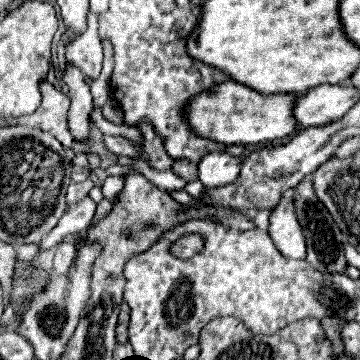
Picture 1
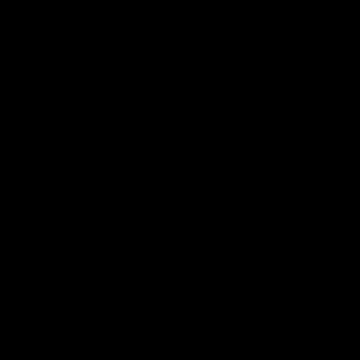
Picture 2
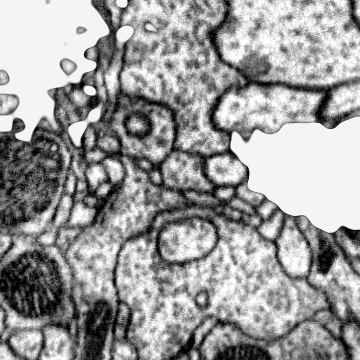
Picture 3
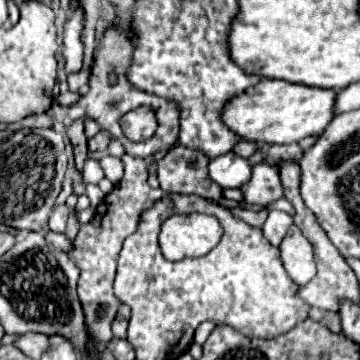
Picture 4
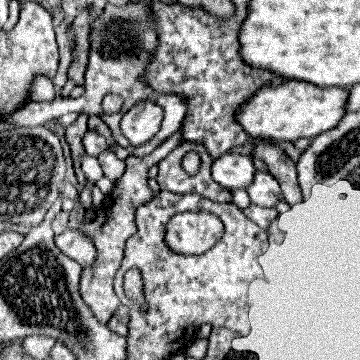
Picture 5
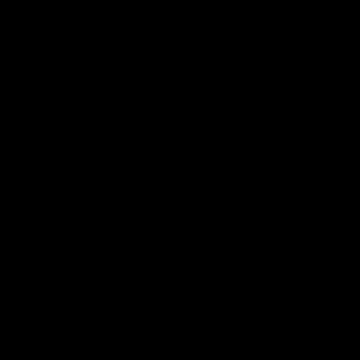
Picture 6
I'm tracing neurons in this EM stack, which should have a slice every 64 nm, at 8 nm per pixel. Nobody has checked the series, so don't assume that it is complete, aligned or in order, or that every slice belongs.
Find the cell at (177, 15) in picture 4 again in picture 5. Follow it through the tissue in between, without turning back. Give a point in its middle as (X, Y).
(198, 56)

